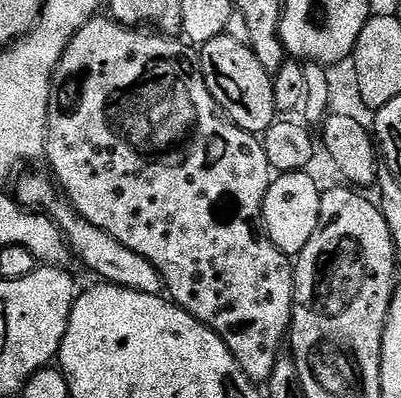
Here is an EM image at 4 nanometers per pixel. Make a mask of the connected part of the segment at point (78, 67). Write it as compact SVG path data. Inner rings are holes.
M96 18L81 26L81 30L77 30L69 42L55 76L51 79L51 91L53 95L47 115L45 160L51 163L50 171L71 207L90 224L117 238L121 246L129 246L133 254L141 254L141 258L153 262L163 278L166 295L223 339L250 380L265 382L273 374L277 358L284 351L285 341L291 331L295 306L295 270L292 261L267 237L267 230L263 227L263 203L273 179L273 169L263 149L262 139L256 133L237 127L223 112L223 107L213 98L213 94L209 94L209 86L197 63L196 49L182 39L164 36L155 30L117 24L110 18Z

